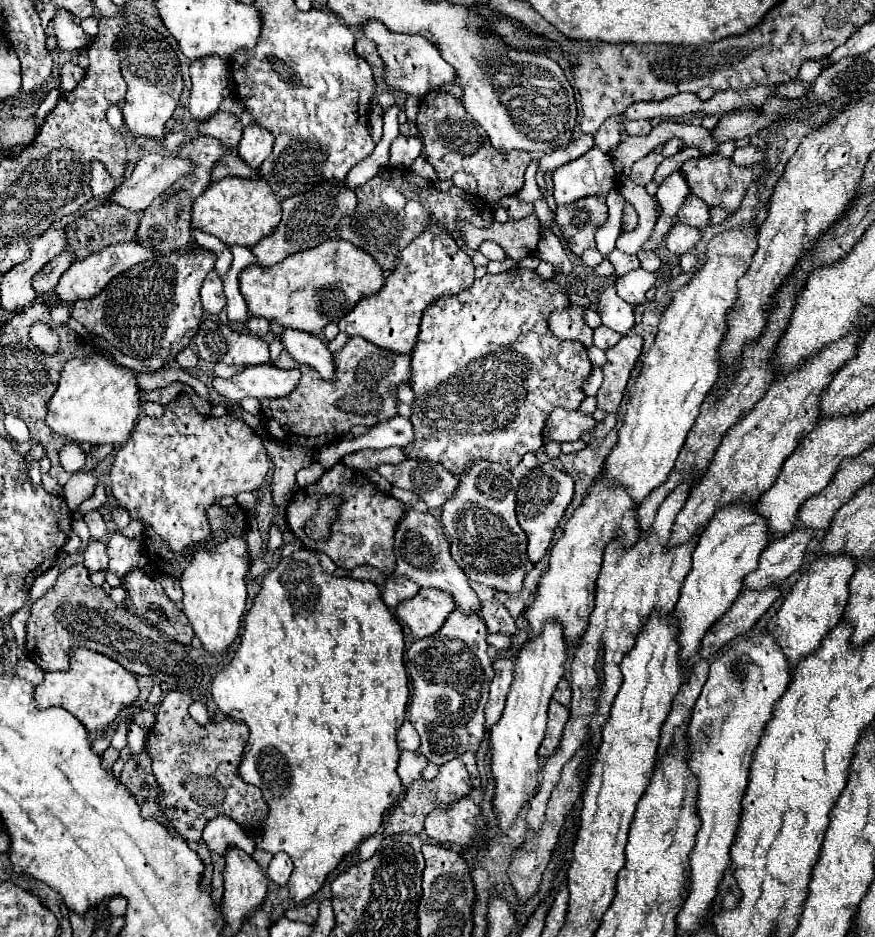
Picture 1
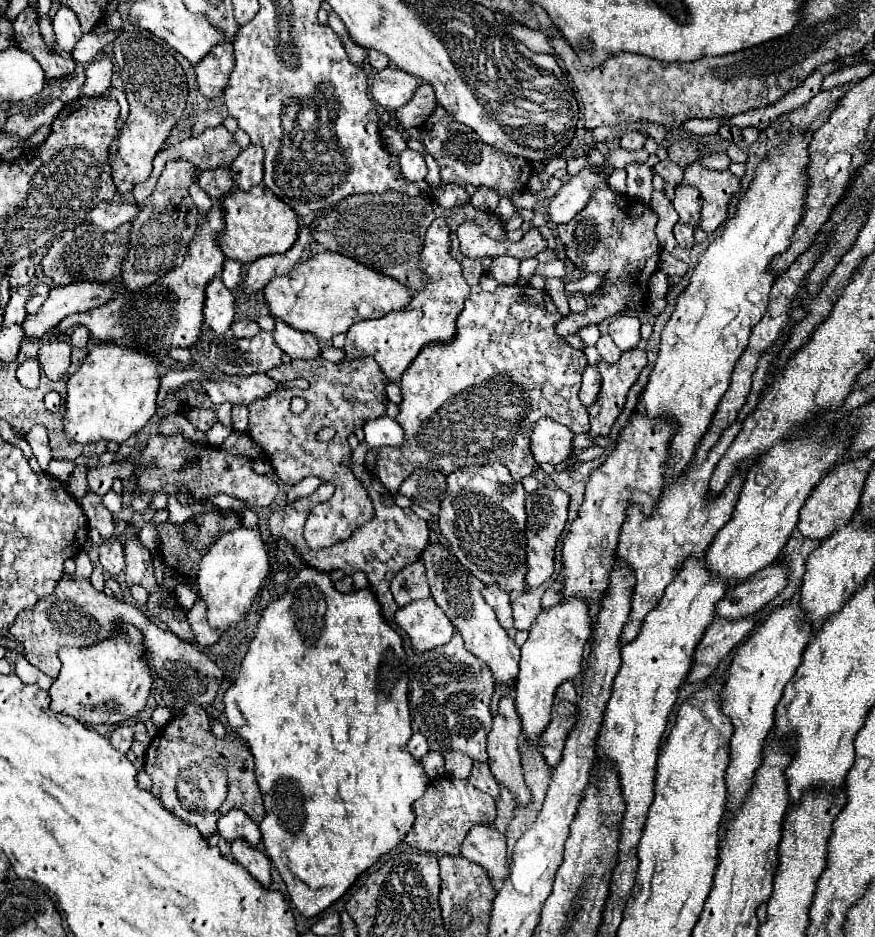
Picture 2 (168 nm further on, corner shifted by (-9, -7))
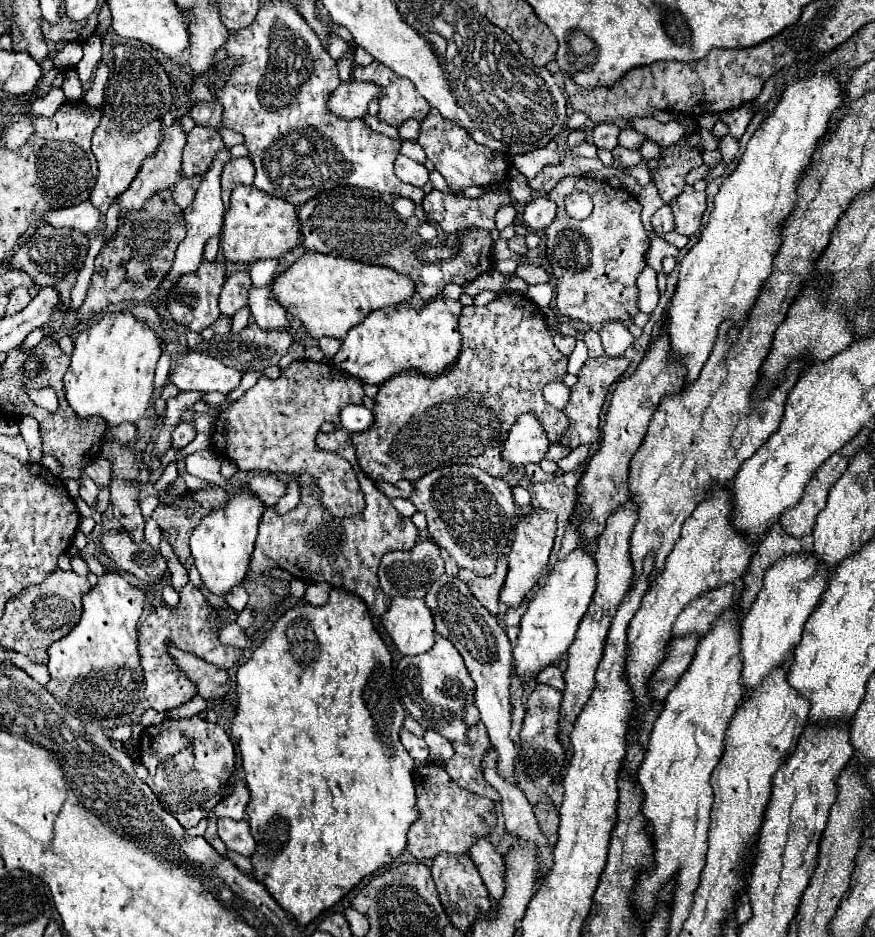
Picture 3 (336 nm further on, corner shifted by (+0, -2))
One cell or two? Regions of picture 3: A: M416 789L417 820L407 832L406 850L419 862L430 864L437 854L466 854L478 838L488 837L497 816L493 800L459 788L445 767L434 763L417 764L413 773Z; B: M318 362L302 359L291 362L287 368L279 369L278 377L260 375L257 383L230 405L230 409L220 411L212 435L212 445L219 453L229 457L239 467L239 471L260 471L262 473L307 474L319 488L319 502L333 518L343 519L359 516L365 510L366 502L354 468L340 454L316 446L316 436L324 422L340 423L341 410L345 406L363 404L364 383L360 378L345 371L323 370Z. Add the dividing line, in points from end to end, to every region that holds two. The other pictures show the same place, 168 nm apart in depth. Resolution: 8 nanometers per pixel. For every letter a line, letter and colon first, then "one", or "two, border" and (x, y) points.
A: one
B: one

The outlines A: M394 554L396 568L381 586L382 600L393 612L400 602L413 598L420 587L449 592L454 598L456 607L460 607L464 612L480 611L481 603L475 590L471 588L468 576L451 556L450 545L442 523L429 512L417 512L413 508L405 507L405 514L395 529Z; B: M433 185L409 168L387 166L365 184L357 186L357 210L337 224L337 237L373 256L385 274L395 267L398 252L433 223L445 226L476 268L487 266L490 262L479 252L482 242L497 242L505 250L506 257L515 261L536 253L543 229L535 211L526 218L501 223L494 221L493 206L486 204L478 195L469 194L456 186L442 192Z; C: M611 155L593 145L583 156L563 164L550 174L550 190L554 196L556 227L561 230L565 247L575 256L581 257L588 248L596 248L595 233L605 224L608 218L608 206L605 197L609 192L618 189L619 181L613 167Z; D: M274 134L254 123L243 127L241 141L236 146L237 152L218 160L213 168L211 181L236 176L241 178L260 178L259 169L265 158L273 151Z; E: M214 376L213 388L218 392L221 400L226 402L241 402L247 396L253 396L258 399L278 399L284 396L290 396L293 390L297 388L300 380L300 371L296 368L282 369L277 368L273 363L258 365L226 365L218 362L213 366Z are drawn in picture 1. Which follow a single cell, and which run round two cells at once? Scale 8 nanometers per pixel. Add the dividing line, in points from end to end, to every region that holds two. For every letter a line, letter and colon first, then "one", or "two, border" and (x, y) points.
A: two, border (391, 575), (408, 577), (419, 587)
B: two, border (494, 221), (487, 227), (475, 226), (463, 219), (456, 223), (465, 244), (478, 249)
C: two, border (604, 197), (597, 194), (586, 195), (571, 203), (558, 203), (556, 205)
D: two, border (237, 152), (250, 166), (258, 169)
E: two, border (247, 365), (241, 371), (229, 377), (215, 377)

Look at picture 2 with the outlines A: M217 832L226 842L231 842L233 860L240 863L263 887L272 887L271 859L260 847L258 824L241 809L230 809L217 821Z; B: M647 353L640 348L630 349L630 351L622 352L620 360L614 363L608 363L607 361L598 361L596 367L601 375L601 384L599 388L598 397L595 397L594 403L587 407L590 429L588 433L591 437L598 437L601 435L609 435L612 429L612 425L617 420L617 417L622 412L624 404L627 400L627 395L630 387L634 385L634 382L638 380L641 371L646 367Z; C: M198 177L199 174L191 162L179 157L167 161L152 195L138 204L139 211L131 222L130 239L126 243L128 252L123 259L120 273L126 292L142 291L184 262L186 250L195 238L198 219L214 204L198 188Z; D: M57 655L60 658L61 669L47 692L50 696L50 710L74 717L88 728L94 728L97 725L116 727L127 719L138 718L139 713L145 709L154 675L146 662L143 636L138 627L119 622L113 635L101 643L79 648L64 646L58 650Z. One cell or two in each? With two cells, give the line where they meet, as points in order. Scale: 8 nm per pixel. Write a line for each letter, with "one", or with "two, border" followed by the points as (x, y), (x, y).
A: two, border (231, 842), (241, 837), (251, 845), (259, 846)
B: one
C: two, border (197, 172), (188, 185), (188, 193), (201, 213)
D: one

